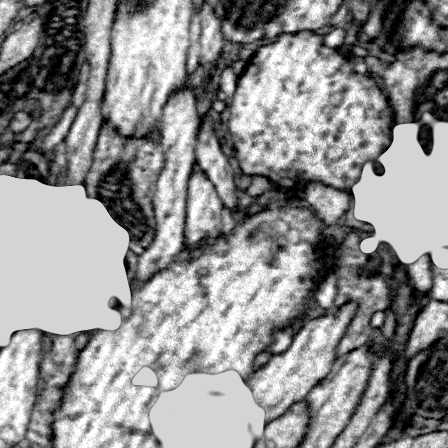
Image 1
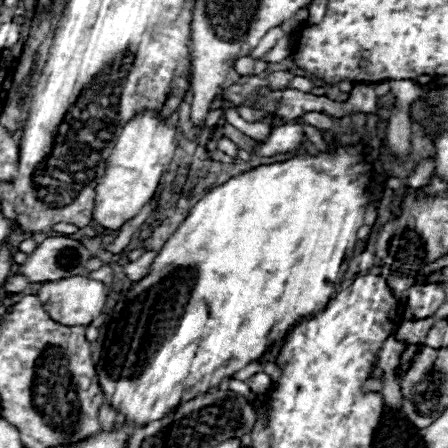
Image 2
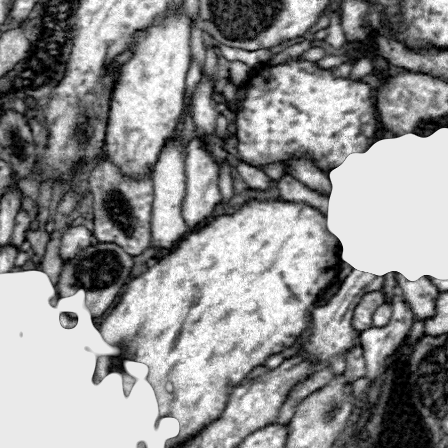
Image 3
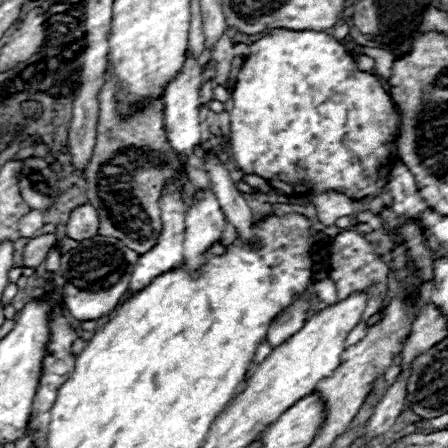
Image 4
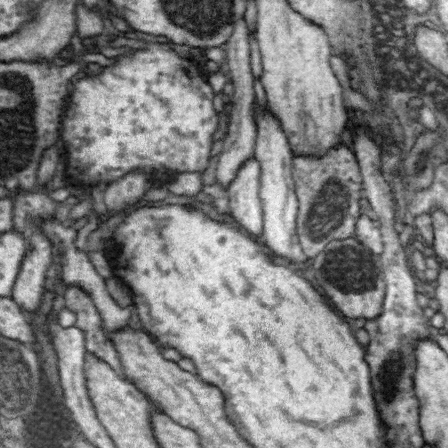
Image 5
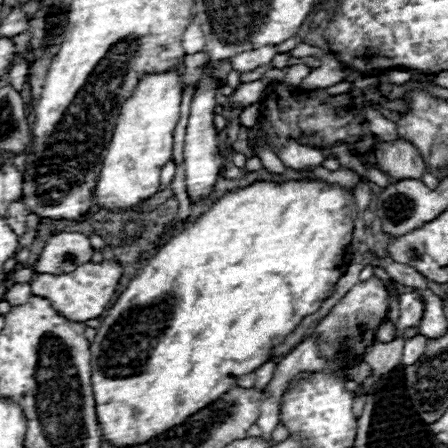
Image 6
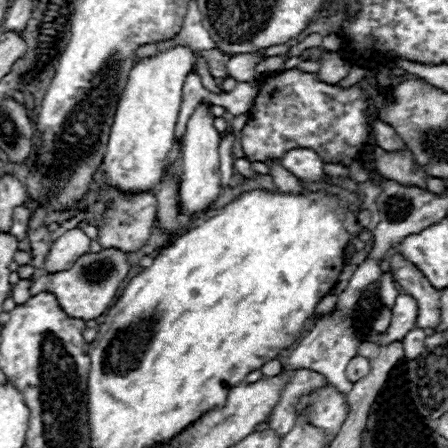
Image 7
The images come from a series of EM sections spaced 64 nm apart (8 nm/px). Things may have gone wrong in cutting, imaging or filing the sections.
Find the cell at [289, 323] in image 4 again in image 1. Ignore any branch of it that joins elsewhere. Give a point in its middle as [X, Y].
[282, 340]

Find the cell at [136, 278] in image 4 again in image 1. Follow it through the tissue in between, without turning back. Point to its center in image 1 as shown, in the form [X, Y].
[179, 128]

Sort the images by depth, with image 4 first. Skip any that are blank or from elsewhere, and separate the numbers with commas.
4, 1, 5, 3, 7, 6, 2

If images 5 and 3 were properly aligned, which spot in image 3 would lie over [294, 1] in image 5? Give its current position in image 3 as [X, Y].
[153, 1]

